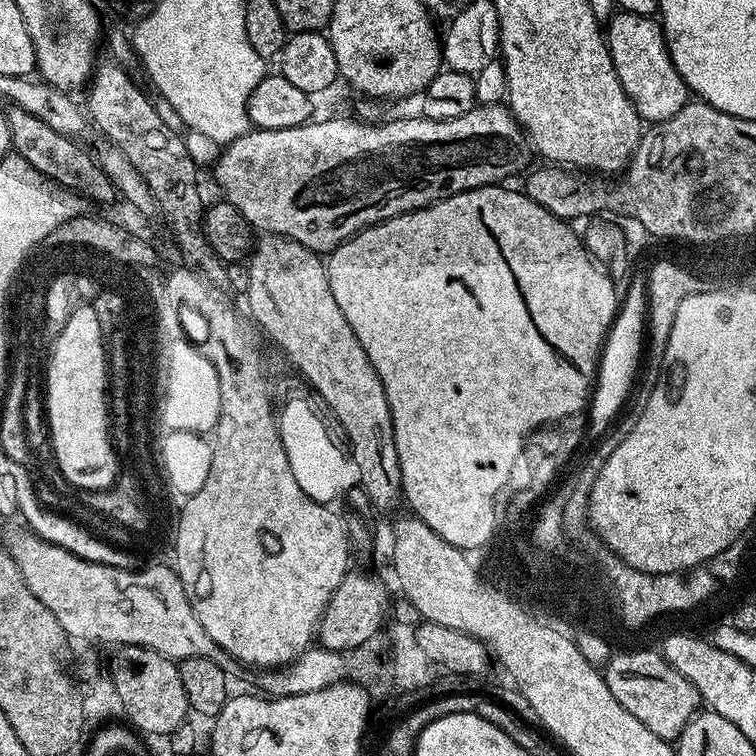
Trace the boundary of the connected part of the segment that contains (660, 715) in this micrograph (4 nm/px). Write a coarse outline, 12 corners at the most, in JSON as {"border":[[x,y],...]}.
{"border":[[659,651],[620,652],[602,675],[650,734],[669,742],[701,707]]}

